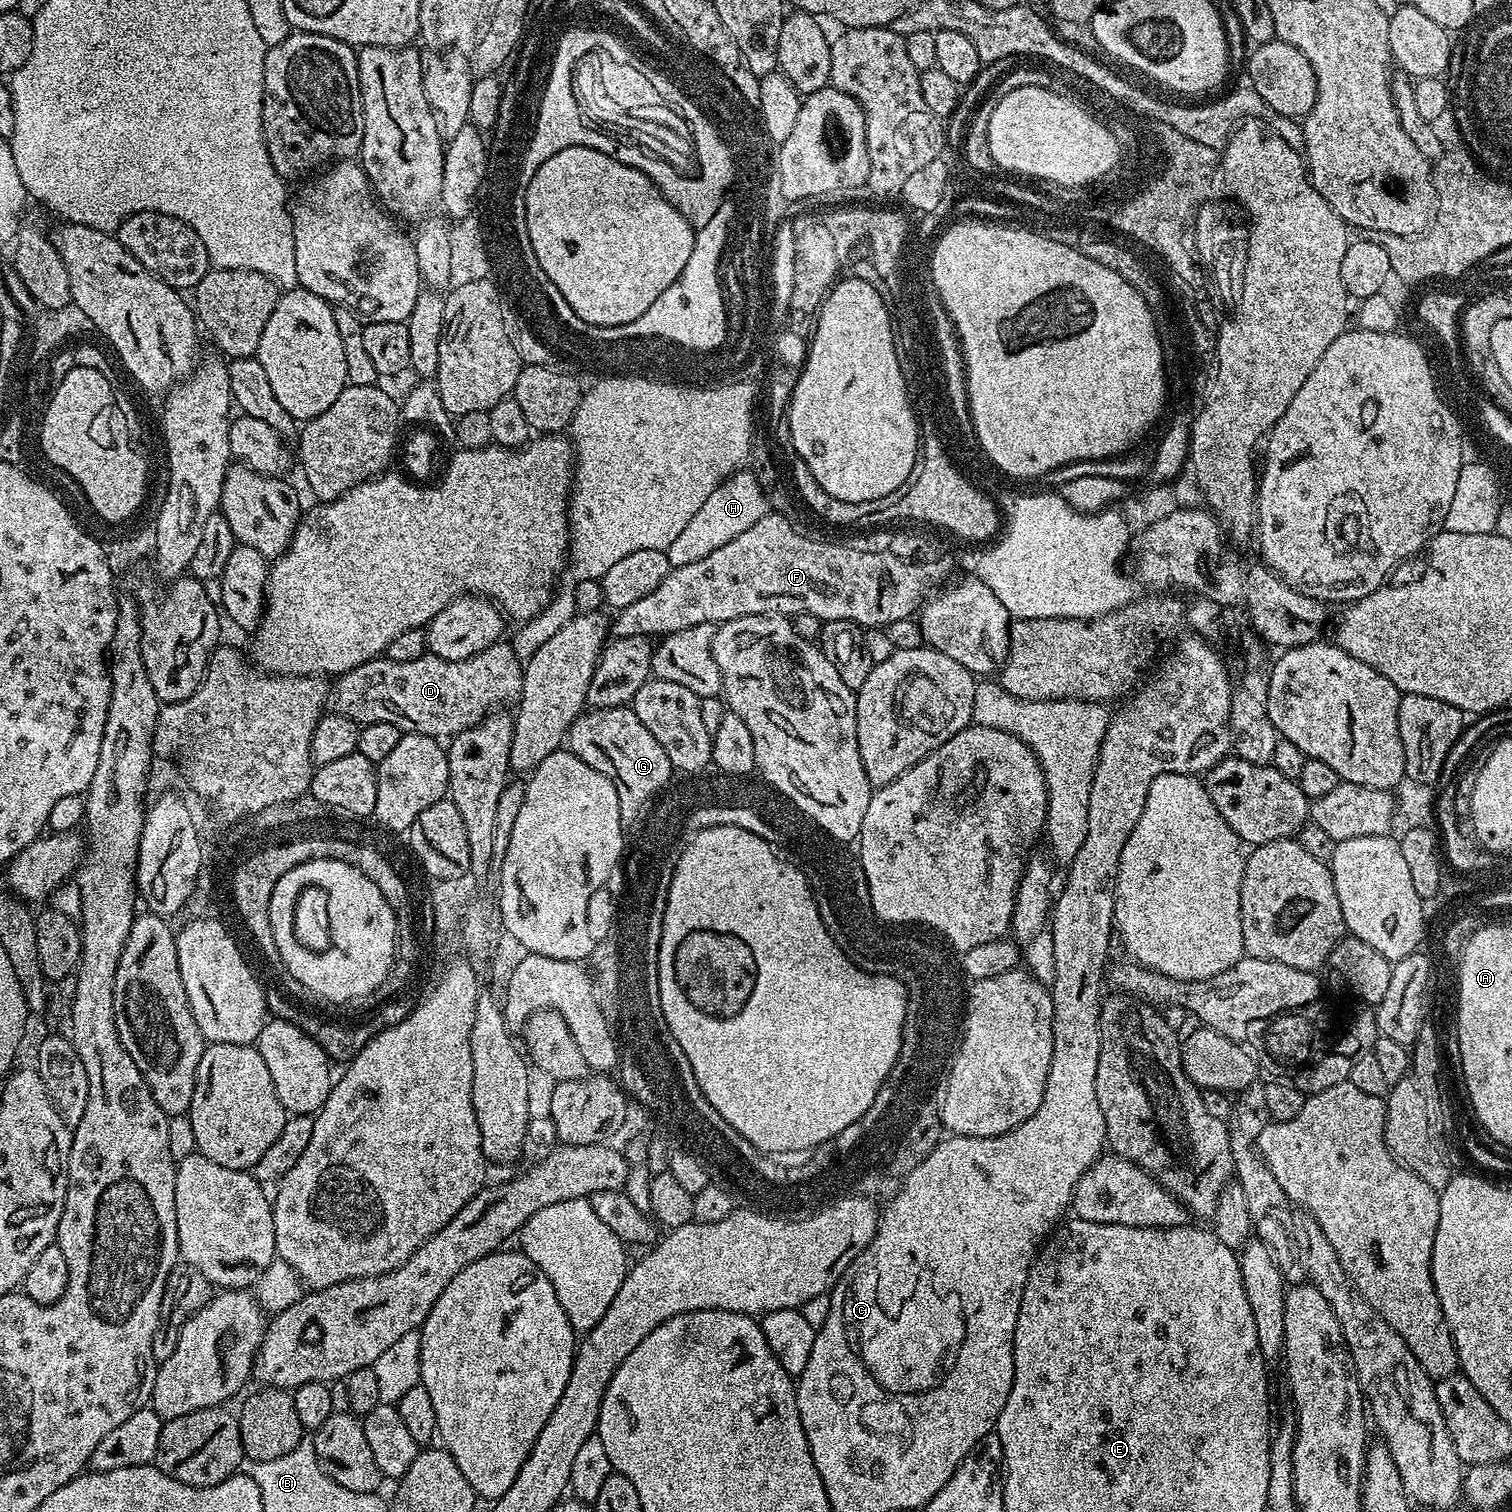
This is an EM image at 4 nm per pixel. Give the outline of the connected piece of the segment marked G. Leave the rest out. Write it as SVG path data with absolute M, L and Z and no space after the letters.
M628 706L592 708L581 712L568 730L566 744L575 759L592 762L592 768L596 764L596 754L600 754L596 748L606 750L610 758L614 758L614 762L618 764L618 774L624 780L624 786L620 786L616 792L620 820L632 820L640 804L643 804L648 795L651 795L660 784L664 784L664 779L670 774L672 763L670 758L666 758L666 750L662 750L654 734L650 734L650 730L646 730L646 726L638 722L638 714L634 714Z

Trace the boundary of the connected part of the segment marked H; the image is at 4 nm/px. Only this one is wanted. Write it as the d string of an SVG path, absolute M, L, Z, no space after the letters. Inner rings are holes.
M737 470L721 482L698 506L694 513L694 518L686 522L686 527L674 542L670 542L667 548L668 562L671 567L686 566L689 562L699 562L701 558L706 558L706 554L711 554L713 550L719 550L721 546L726 546L726 542L731 542L733 538L738 538L738 534L743 534L758 522L758 518L767 516L770 511L768 496L759 485L758 478L751 470Z

